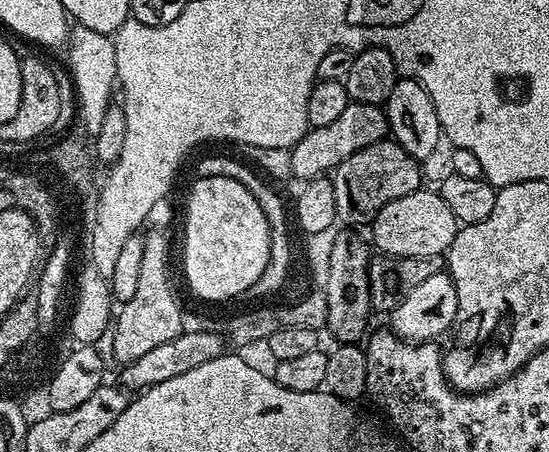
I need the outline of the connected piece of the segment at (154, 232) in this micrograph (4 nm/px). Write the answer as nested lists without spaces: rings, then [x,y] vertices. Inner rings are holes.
[[[168,198],[158,200],[154,208],[150,208],[150,216],[146,216],[142,230],[142,269],[138,275],[138,288],[129,302],[123,303],[124,310],[115,315],[114,329],[111,331],[112,354],[127,364],[146,356],[146,352],[154,352],[154,348],[162,348],[170,340],[174,340],[185,329],[184,318],[180,315],[180,302],[172,291],[172,278],[168,275],[168,253],[172,250],[172,234],[168,229],[172,226],[172,206]]]

